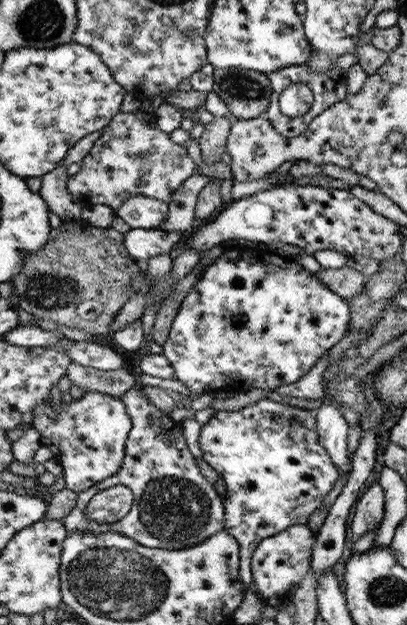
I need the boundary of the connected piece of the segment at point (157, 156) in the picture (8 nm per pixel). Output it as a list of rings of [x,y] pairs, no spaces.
[[[145,112],[122,113],[105,127],[103,136],[92,145],[89,154],[80,162],[78,174],[68,176],[68,190],[83,207],[105,204],[117,211],[133,196],[171,202],[179,186],[190,179],[195,162],[185,146],[175,144],[167,131],[159,128],[157,117]]]

